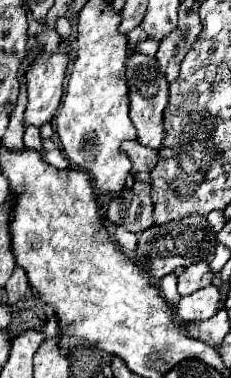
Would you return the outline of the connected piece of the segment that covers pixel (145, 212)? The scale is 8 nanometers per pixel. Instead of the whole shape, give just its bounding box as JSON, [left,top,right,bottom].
[109,182,153,232]

